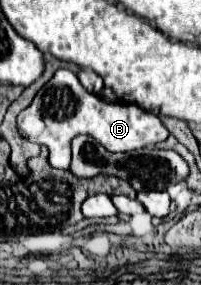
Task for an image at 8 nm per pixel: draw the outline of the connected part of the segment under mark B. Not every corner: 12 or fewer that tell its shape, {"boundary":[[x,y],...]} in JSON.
{"boundary":[[59,68],[17,116],[23,138],[69,168],[71,140],[109,152],[169,136],[137,104],[105,102]]}

